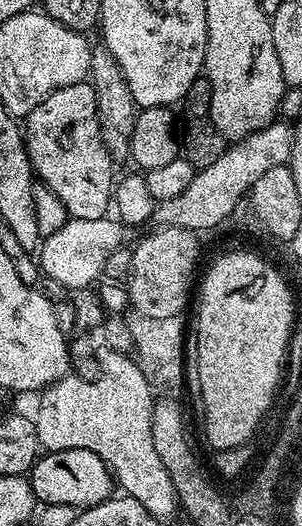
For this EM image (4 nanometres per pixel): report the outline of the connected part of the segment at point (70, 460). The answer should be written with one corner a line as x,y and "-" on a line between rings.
64,448
41,454
31,469
30,482
34,497
41,504
74,505
83,509
98,505
114,494
114,480
107,465
90,449

